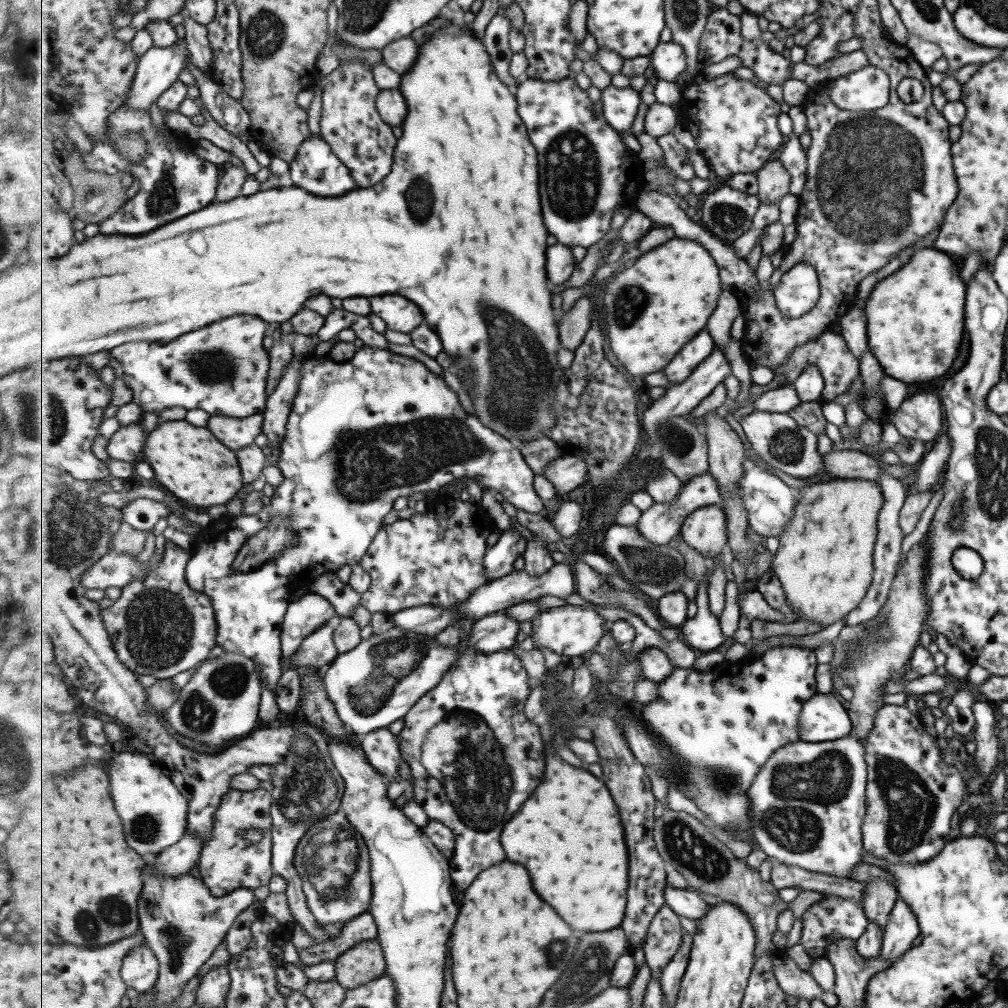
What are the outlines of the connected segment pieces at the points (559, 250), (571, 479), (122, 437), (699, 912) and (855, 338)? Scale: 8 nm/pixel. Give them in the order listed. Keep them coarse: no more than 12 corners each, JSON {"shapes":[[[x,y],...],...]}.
{"shapes":[[[549,246],[551,286],[567,284],[578,263],[571,247]],[[566,454],[551,462],[545,477],[558,494],[586,484],[585,459]],[[123,426],[110,440],[110,458],[133,462],[147,442],[145,426]],[[665,886],[667,905],[695,922],[711,906],[690,889]],[[850,309],[837,320],[857,359],[868,350],[865,315]]]}

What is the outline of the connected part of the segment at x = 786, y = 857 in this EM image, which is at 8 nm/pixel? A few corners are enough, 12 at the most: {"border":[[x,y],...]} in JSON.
{"border":[[797,741],[749,791],[773,862],[851,879],[863,741]]}

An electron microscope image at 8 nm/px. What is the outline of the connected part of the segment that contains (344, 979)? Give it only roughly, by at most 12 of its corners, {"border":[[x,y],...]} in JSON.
{"border":[[379,940],[334,961],[333,980],[357,988],[386,974]]}

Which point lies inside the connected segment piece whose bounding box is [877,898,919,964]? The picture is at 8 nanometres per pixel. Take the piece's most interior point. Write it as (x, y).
(901, 928)

